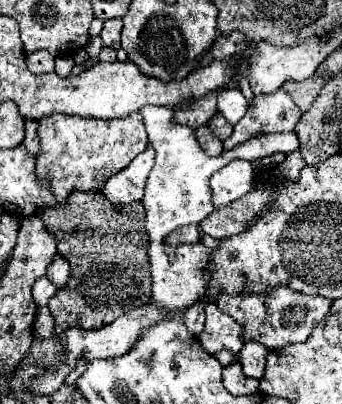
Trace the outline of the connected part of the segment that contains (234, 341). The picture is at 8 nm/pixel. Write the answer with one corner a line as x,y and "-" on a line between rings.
209,303
205,307
207,319
205,319
205,329
197,335
201,347
209,353
215,355
221,349
229,349
239,353
243,341
241,341
241,327
225,313
221,313
215,303

